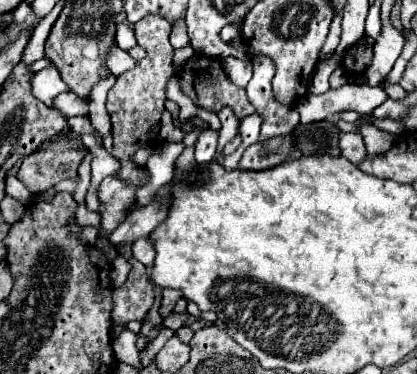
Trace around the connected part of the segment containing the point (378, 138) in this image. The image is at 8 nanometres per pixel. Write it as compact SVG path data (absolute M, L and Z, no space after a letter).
M365 123L359 133L363 135L363 141L365 141L365 147L367 147L367 153L369 155L387 153L393 147L393 143L395 143L395 135L389 135L385 131L379 131L371 123Z

